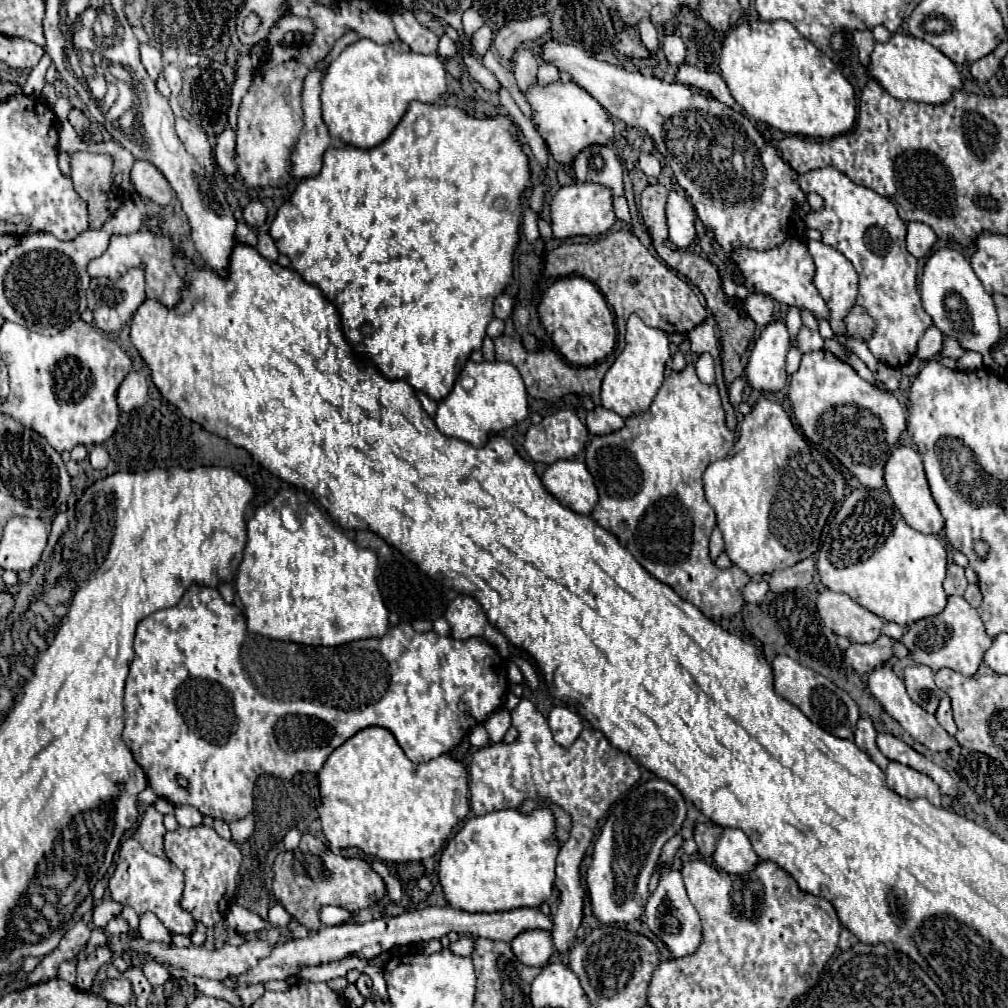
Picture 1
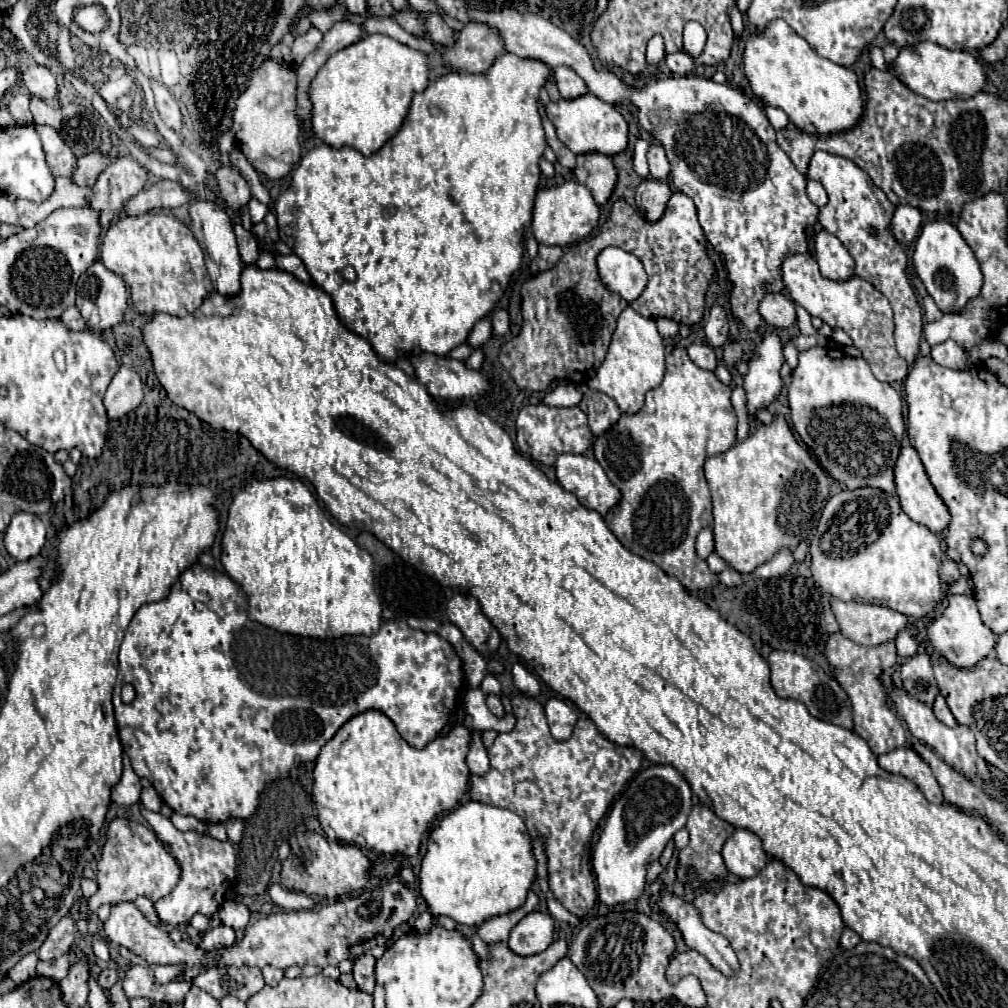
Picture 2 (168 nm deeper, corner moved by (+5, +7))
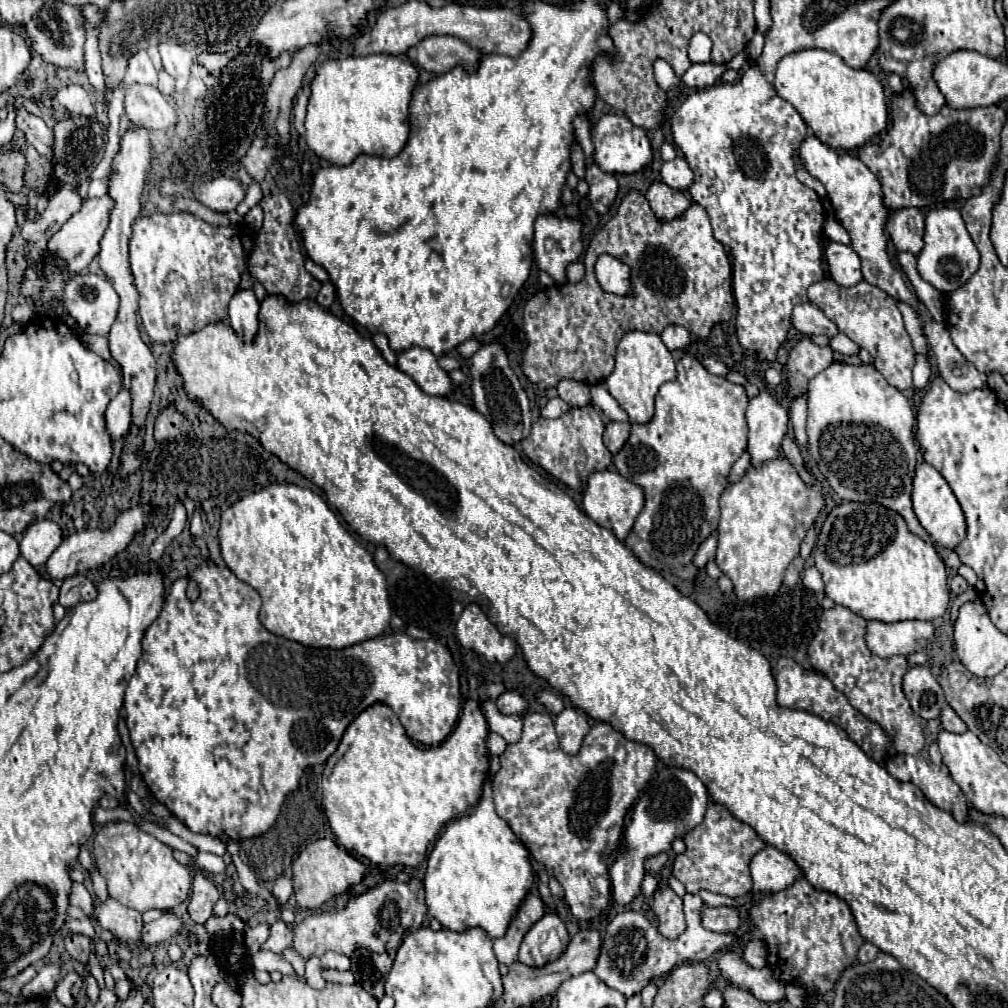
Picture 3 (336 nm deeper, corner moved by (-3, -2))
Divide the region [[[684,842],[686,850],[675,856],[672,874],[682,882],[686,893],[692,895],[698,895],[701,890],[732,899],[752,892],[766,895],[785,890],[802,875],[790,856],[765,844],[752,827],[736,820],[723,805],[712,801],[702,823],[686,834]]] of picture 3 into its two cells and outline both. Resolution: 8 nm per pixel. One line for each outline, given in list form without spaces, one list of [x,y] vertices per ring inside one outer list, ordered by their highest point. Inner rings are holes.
[[[711,801],[702,823],[686,834],[684,842],[686,850],[675,856],[672,874],[682,882],[686,893],[698,895],[701,890],[707,890],[732,899],[752,894],[748,863],[767,845],[752,827],[736,820],[723,805]]]
[[[766,845],[748,863],[750,876],[753,881],[753,892],[766,895],[785,890],[794,880],[802,875],[796,862],[774,848]]]

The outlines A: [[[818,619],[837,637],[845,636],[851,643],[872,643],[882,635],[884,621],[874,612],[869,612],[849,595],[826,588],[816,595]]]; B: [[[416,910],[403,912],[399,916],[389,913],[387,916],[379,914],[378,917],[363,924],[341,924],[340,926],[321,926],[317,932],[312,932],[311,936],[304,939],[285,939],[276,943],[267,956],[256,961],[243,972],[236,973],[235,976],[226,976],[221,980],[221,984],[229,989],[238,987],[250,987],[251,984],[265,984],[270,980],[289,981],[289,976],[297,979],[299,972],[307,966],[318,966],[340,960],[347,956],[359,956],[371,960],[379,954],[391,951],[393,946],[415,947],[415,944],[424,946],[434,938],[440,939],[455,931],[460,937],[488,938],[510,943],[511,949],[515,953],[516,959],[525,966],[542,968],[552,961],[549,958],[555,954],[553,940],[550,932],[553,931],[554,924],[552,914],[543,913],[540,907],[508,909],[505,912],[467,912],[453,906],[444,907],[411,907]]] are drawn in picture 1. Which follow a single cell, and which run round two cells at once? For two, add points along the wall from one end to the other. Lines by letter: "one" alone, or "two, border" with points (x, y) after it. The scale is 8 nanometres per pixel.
A: one
B: two, border (549, 933), (546, 930), (538, 929), (521, 931), (510, 943)

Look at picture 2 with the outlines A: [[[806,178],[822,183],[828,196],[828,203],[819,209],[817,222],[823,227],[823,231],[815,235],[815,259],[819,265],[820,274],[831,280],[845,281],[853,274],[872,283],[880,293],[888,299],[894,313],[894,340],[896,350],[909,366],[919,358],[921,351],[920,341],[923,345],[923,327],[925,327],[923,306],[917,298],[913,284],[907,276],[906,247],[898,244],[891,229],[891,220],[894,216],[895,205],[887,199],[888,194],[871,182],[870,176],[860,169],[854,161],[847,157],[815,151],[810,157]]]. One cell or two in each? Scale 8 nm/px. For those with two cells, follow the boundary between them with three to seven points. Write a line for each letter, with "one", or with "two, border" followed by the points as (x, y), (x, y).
A: two, border (823, 230), (831, 232), (845, 246), (854, 261), (855, 273)

